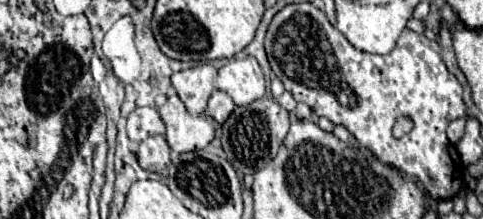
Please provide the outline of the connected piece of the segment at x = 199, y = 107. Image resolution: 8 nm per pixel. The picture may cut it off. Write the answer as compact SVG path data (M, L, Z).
M197 65L183 69L171 77L171 83L185 103L191 115L201 115L207 109L207 101L215 89L217 69L211 65Z

